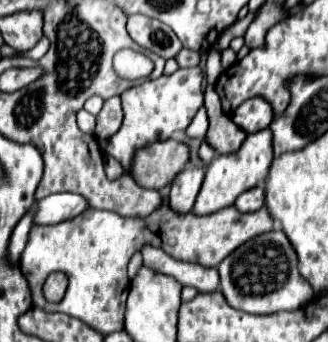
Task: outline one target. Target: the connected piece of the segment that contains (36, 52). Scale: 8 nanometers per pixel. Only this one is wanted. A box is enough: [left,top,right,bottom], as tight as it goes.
[16,37,48,61]

